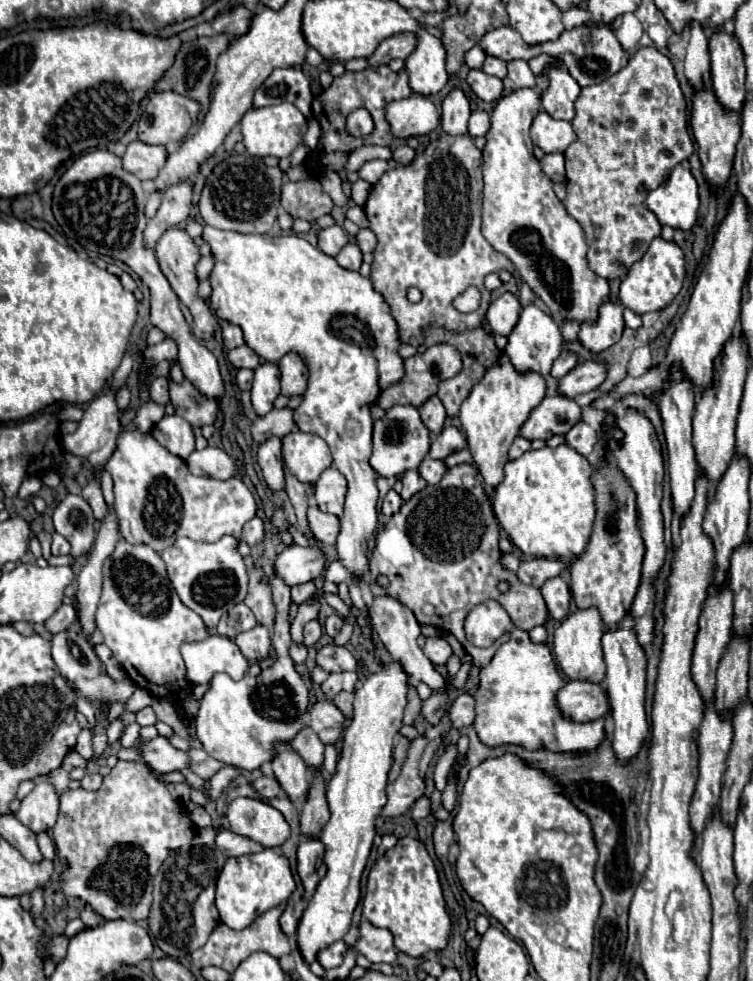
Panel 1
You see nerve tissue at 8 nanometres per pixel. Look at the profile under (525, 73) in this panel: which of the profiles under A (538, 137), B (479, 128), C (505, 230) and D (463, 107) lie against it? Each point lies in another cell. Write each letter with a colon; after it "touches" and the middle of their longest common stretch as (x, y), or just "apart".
A: apart
B: apart
C: touches (527, 87)
D: apart

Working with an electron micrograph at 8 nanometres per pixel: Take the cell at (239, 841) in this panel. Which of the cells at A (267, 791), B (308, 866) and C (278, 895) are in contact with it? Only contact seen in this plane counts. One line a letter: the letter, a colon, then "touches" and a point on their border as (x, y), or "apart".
A: apart
B: apart
C: touches (245, 854)

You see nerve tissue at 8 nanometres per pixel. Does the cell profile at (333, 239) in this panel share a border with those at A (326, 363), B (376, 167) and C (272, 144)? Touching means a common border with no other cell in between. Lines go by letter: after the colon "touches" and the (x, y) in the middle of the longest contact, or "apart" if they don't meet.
A: touches (323, 251)
B: apart
C: apart

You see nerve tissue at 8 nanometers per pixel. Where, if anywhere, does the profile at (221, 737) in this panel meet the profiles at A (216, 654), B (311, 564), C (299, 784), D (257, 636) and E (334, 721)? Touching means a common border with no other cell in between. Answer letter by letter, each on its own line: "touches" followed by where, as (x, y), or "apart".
A: touches (229, 675)
B: touches (283, 579)
C: touches (276, 748)
D: touches (271, 641)
E: touches (308, 715)

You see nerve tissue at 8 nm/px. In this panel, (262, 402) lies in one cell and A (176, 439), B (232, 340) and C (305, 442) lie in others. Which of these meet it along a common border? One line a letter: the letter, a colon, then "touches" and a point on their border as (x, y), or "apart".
A: apart
B: apart
C: apart

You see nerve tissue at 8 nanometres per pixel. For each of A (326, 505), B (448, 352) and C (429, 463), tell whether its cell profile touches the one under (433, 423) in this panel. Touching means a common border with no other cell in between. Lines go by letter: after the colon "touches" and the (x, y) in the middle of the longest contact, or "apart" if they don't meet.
A: apart
B: touches (426, 399)
C: apart

